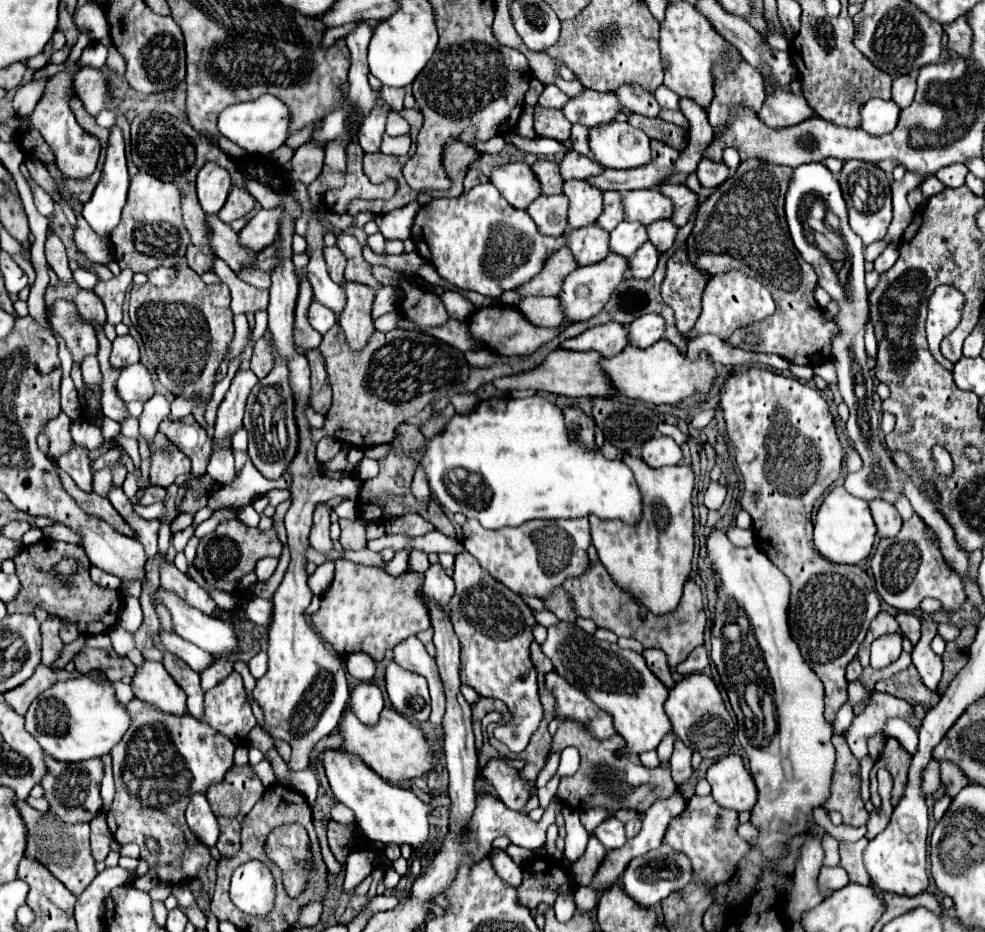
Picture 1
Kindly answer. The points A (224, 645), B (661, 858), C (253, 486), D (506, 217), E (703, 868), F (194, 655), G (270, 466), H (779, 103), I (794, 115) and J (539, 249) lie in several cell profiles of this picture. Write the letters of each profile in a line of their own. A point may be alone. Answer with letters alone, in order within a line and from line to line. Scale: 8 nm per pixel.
A
B
C
D J
E
F
G
H I

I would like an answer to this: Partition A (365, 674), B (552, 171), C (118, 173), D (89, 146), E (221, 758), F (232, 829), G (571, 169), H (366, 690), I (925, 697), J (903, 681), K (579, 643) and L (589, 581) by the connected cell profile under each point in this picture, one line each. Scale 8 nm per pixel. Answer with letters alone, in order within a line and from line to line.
A
B
C
D
E
F
G
H
I J
K
L

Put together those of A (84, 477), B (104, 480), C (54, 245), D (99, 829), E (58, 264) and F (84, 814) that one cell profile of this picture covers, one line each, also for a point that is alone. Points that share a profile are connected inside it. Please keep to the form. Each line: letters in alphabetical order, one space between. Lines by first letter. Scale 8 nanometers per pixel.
A
B
C E
D
F

